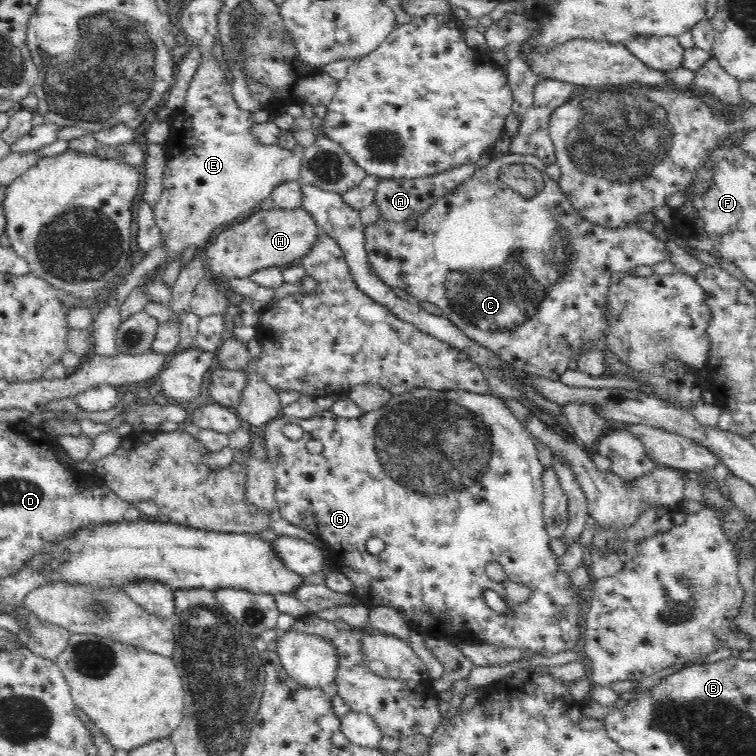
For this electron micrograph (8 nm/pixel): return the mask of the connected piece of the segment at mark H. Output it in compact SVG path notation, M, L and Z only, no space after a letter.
M272 207L270 209L259 208L252 212L249 217L242 222L229 224L228 229L220 232L214 240L207 242L203 247L206 259L204 264L208 264L210 275L219 277L224 275L229 279L249 278L257 270L268 267L282 267L299 262L300 259L312 248L317 236L317 226L312 217L303 208L296 210L282 210Z

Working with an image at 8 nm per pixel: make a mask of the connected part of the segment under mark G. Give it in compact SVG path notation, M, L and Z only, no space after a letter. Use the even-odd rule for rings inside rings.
M416 389L412 392L394 395L382 408L365 412L356 418L344 418L336 415L332 409L317 411L310 418L296 418L286 415L277 416L264 424L264 440L268 457L275 462L278 487L275 493L275 502L281 516L292 525L298 526L315 534L324 541L330 549L330 558L336 566L350 580L352 580L352 595L358 596L360 601L376 606L392 606L404 618L411 630L422 634L424 637L432 635L442 637L453 642L456 637L470 637L496 645L518 647L531 650L544 656L553 656L564 650L575 650L580 637L579 613L582 612L583 600L569 587L567 574L557 571L556 555L552 552L545 529L543 514L543 475L544 466L538 459L535 438L525 429L525 426L512 414L512 411L498 398L489 394L474 394L464 390L428 390ZM287 423L298 424L304 430L299 440L291 440L282 433L282 428ZM310 440L319 440L323 444L320 453L310 453L306 444ZM371 538L379 538L384 542L384 550L380 554L370 554L366 543ZM498 562L507 578L514 582L522 582L532 589L530 600L517 604L506 597L502 582L492 581L486 575L486 564ZM494 590L506 602L506 608L514 610L514 616L497 614L489 608L484 600L484 592ZM560 611L568 615L560 620Z

